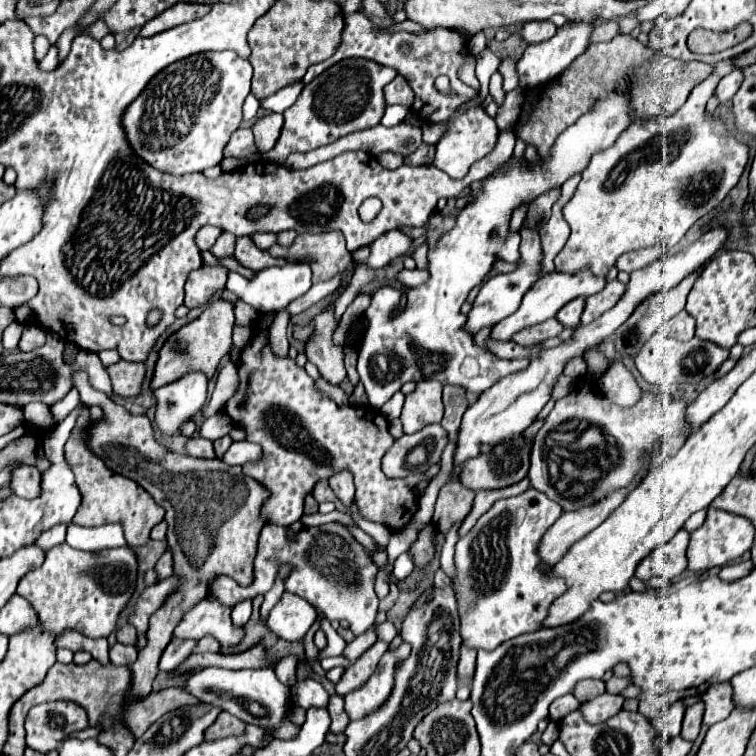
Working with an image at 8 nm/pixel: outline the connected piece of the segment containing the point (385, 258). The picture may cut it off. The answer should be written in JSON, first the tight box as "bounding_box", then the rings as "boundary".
{"bounding_box":[363,229,413,269],"boundary":[[[401,229],[387,231],[381,239],[377,239],[377,243],[371,245],[371,255],[363,263],[377,269],[387,267],[393,259],[403,257],[411,249],[411,245],[413,245],[413,239]]]}

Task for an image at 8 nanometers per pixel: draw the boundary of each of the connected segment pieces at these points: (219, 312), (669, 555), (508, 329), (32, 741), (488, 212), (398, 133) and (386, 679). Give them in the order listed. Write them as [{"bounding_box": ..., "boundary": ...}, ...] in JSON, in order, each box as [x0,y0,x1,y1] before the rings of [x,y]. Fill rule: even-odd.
[{"bounding_box":[151,301,233,389],"boundary":[[[213,301],[195,321],[183,325],[179,331],[175,331],[165,345],[159,349],[159,359],[155,363],[153,379],[151,379],[151,389],[157,389],[161,385],[169,385],[183,375],[191,371],[205,373],[207,379],[211,379],[217,371],[217,365],[223,355],[231,351],[231,333],[233,333],[233,305],[227,301]]]},{"bounding_box":[637,529,689,581],"boundary":[[[679,529],[675,537],[665,543],[655,547],[637,567],[637,577],[643,581],[649,581],[651,577],[665,575],[669,573],[669,579],[677,577],[687,569],[687,547],[689,547],[689,531]]]},{"bounding_box":[489,271,605,341],"boundary":[[[557,271],[555,273],[549,273],[549,275],[541,277],[525,293],[525,297],[521,301],[521,307],[513,315],[509,315],[503,321],[499,321],[497,325],[493,325],[489,339],[493,339],[493,341],[511,341],[513,335],[519,333],[519,331],[523,331],[525,327],[531,327],[531,325],[537,325],[537,323],[543,323],[543,321],[555,317],[557,311],[565,303],[569,303],[571,299],[575,299],[579,295],[593,295],[593,293],[601,291],[603,287],[605,287],[605,279],[597,279],[595,275],[589,275],[589,271],[581,271],[577,275],[567,275],[567,273],[557,273]]]},{"bounding_box":[27,701,87,753],"boundary":[[[69,701],[43,703],[33,707],[27,715],[27,747],[49,753],[57,749],[65,737],[87,727],[87,713],[81,705]]]},{"bounding_box":[357,93,629,409],"boundary":[[[615,93],[613,97],[597,101],[585,117],[579,117],[577,123],[557,137],[549,163],[539,161],[537,167],[531,167],[531,163],[521,163],[517,157],[511,157],[483,181],[481,195],[459,213],[455,227],[437,241],[437,249],[429,251],[431,263],[427,269],[431,279],[425,285],[407,291],[403,309],[399,309],[401,293],[397,289],[385,285],[375,291],[371,307],[365,311],[369,329],[359,345],[357,361],[357,371],[371,407],[381,409],[381,405],[389,401],[403,383],[425,379],[435,379],[441,385],[457,385],[469,393],[481,395],[503,377],[519,373],[529,365],[529,359],[499,359],[477,347],[473,337],[461,331],[465,315],[461,315],[459,309],[467,299],[467,293],[489,273],[497,255],[509,263],[519,261],[519,233],[509,235],[513,209],[521,203],[533,201],[555,185],[563,185],[577,171],[583,171],[585,163],[589,163],[589,155],[613,145],[629,125],[629,99],[623,93]],[[493,231],[497,237],[493,237]]]},{"bounding_box":[285,123,423,169],"boundary":[[[399,123],[399,125],[391,127],[391,129],[387,129],[387,127],[383,127],[383,125],[375,125],[375,127],[365,129],[365,131],[349,133],[349,135],[345,135],[345,137],[341,137],[341,139],[337,139],[337,141],[325,145],[325,147],[315,149],[315,151],[291,155],[291,157],[285,161],[285,167],[291,167],[291,169],[305,169],[305,167],[313,167],[313,165],[317,165],[317,163],[321,163],[321,161],[325,161],[325,159],[333,159],[333,157],[337,157],[339,153],[345,153],[345,151],[359,151],[359,149],[369,151],[371,155],[379,155],[379,153],[383,153],[383,151],[393,151],[393,153],[399,153],[399,155],[407,157],[407,155],[411,155],[421,143],[423,143],[423,139],[421,139],[421,127],[417,127],[417,125]]]},{"bounding_box":[345,643,411,719],"boundary":[[[403,643],[397,651],[387,651],[375,673],[369,677],[369,681],[365,683],[365,687],[351,691],[349,695],[345,695],[345,711],[351,719],[363,719],[369,713],[377,711],[387,699],[389,699],[389,691],[393,691],[393,673],[395,673],[395,663],[399,659],[405,659],[409,655],[411,647],[409,643]]]}]

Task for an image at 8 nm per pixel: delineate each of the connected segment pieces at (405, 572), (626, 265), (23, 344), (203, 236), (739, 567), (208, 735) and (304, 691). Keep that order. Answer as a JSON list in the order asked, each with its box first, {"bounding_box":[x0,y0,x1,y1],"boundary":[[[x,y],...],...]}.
[{"bounding_box":[393,553,415,579],"boundary":[[[403,553],[403,555],[399,555],[399,557],[395,559],[393,575],[395,575],[397,579],[405,579],[405,577],[409,577],[409,573],[411,573],[413,569],[415,569],[415,567],[413,567],[413,563],[411,563],[409,555],[407,555],[407,553]]]},{"bounding_box":[617,247,663,273],"boundary":[[[649,247],[649,249],[637,249],[637,251],[629,251],[628,253],[623,253],[619,259],[617,259],[617,269],[619,271],[625,271],[627,273],[633,273],[637,269],[643,269],[643,265],[651,259],[657,261],[659,257],[663,255],[663,249],[661,247]]]},{"bounding_box":[19,325,45,351],"boundary":[[[37,325],[23,327],[23,337],[19,341],[21,351],[33,351],[33,349],[41,347],[43,343],[45,343],[45,331],[41,331],[41,327],[37,327]]]},{"bounding_box":[197,227,221,251],"boundary":[[[201,227],[201,231],[197,233],[197,247],[199,247],[201,251],[211,249],[219,235],[221,235],[219,227]]]},{"bounding_box":[719,561,753,581],"boundary":[[[741,561],[741,563],[725,565],[725,567],[719,571],[719,579],[723,579],[723,581],[737,581],[737,579],[745,577],[751,569],[753,569],[753,563],[751,563],[751,561]]]},{"bounding_box":[205,713,245,741],"boundary":[[[219,713],[219,717],[215,719],[215,723],[211,727],[205,729],[205,741],[215,741],[215,739],[223,739],[223,737],[231,737],[231,735],[243,735],[245,733],[245,723],[229,713]]]},{"bounding_box":[293,679,329,709],"boundary":[[[315,679],[297,681],[297,685],[293,687],[293,695],[297,695],[297,705],[303,709],[327,707],[327,703],[329,703],[329,693]]]}]

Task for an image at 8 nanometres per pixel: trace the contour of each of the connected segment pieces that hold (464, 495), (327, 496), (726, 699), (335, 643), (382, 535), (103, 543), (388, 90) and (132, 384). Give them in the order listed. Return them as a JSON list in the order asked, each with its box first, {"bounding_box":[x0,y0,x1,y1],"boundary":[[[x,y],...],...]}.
[{"bounding_box":[433,481,475,535],"boundary":[[[449,481],[441,487],[433,521],[439,525],[439,531],[445,535],[455,523],[461,523],[473,509],[475,493],[467,487],[461,487],[459,481]]]},{"bounding_box":[312,480,339,505],"boundary":[[[327,480],[319,481],[319,483],[315,485],[312,495],[319,504],[323,503],[324,501],[332,501],[336,505],[339,504],[339,499],[328,485]]]},{"bounding_box":[703,683,733,725],"boundary":[[[717,683],[709,687],[703,695],[705,701],[705,715],[703,723],[713,725],[717,721],[723,721],[731,711],[733,711],[733,701],[731,701],[731,685],[729,683]]]},{"bounding_box":[318,618,347,662],"boundary":[[[327,618],[322,619],[320,628],[327,637],[327,646],[319,652],[318,661],[320,662],[327,657],[341,655],[347,644],[345,640],[339,636]]]},{"bounding_box":[353,507,391,547],"boundary":[[[353,507],[353,519],[357,521],[357,525],[367,533],[367,535],[371,535],[381,547],[387,547],[389,545],[389,539],[391,539],[391,531],[387,529],[387,527],[383,527],[383,525],[379,525],[379,523],[369,523],[367,519],[361,519],[359,515],[357,515],[357,507]]]},{"bounding_box":[67,523,127,551],"boundary":[[[71,523],[67,527],[67,543],[81,551],[103,551],[103,549],[127,545],[119,523],[101,525],[101,527],[81,527]]]},{"bounding_box":[383,75,415,107],"boundary":[[[397,75],[391,83],[387,83],[385,89],[383,89],[383,93],[385,93],[385,101],[387,101],[389,105],[399,103],[399,105],[411,107],[413,101],[415,101],[415,93],[411,91],[407,79],[401,77],[401,75]]]},{"bounding_box":[107,359,145,397],"boundary":[[[121,359],[119,363],[107,367],[107,373],[111,375],[115,395],[129,397],[129,395],[139,393],[139,387],[141,387],[141,381],[145,375],[145,365]]]}]

